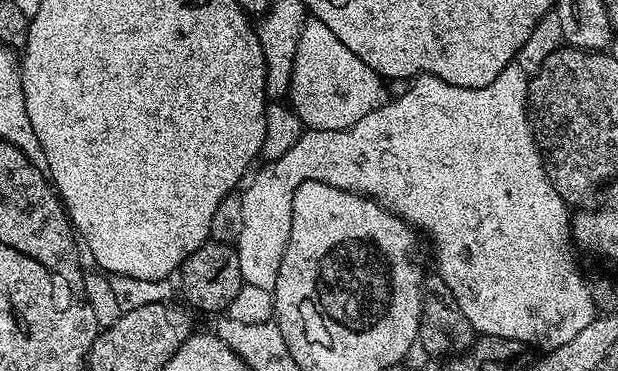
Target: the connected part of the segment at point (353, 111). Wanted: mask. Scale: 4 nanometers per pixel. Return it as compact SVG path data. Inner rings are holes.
M313 18L307 19L304 30L301 32L296 58L293 60L292 82L288 90L288 101L290 100L295 113L292 109L285 108L285 103L267 103L261 155L274 161L264 165L258 173L255 171L245 185L245 188L247 187L246 192L241 193L244 226L241 227L240 236L236 241L240 270L243 274L250 274L250 272L276 274L280 270L280 262L284 258L284 250L290 237L292 198L305 180L324 182L328 186L336 186L345 192L369 196L377 204L382 205L390 212L395 212L401 220L405 220L411 228L419 233L427 232L431 242L434 243L434 256L438 259L437 275L442 276L444 282L448 282L448 290L452 290L460 310L464 310L464 318L468 318L468 322L474 328L475 333L483 336L499 336L505 340L518 340L527 346L543 344L543 349L546 350L553 350L559 348L561 344L567 344L568 314L578 312L578 310L580 312L590 310L587 293L590 291L591 285L586 283L585 278L578 273L578 264L570 254L570 248L572 249L572 212L564 202L564 198L560 198L560 194L556 194L556 190L548 178L550 160L546 160L546 148L542 148L542 140L538 140L538 128L534 128L534 104L527 102L529 77L527 73L519 69L516 63L509 64L488 86L484 87L454 86L452 83L444 82L438 76L422 75L415 77L409 83L407 87L409 89L396 97L395 100L383 104L386 98L385 86L387 87L383 77L378 76L370 66L361 62L360 58L352 53L352 50L336 38L336 34L333 34L328 26ZM298 118L315 132L306 132L302 136L302 124Z

